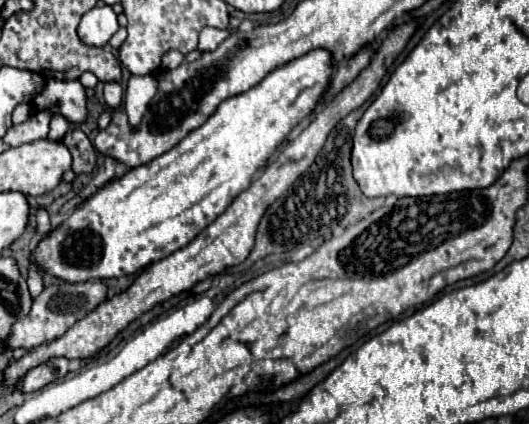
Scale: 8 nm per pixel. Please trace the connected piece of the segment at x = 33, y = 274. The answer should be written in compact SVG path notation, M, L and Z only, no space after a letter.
M32 265L30 267L30 275L28 275L28 289L30 289L30 295L36 297L40 295L40 291L44 289L42 287L42 273L38 273L38 269Z

